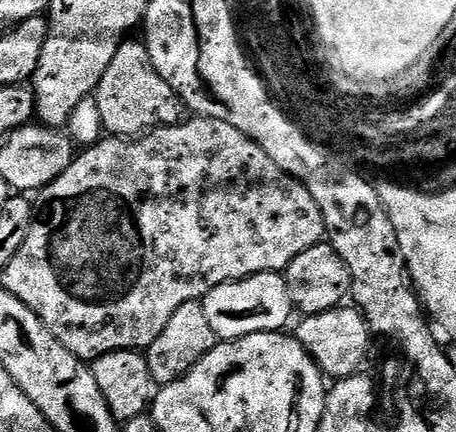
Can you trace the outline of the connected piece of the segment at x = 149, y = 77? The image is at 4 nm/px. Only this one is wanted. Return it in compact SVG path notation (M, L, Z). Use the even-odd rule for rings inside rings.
M124 40L120 44L120 48L116 48L116 56L112 56L112 64L108 64L104 76L100 76L100 84L92 95L96 104L100 104L100 120L103 131L107 135L127 140L133 140L158 126L175 126L184 118L184 107L178 98L178 93L171 88L168 80L164 80L164 76L160 76L160 72L156 72L145 41L130 41Z

